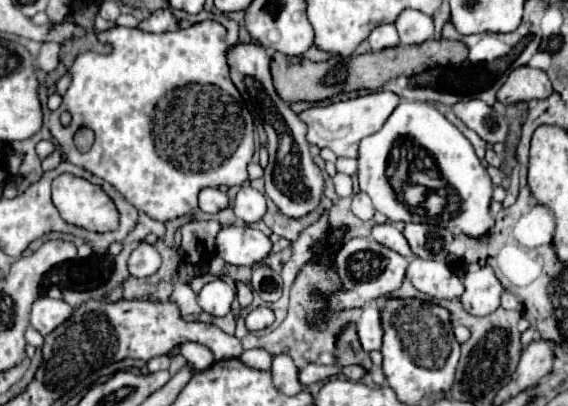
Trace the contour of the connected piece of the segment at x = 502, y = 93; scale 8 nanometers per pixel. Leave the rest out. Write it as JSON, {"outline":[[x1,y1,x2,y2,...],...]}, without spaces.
{"outline":[[528,65,518,67,510,73,508,81,498,91,498,101,504,105,532,101,532,99,546,99,552,93,552,83,548,75,540,69,532,69]]}

